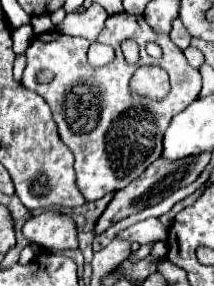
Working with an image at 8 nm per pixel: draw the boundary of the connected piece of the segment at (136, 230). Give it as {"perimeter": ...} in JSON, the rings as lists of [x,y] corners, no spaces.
{"perimeter":[[[147,218],[143,222],[137,222],[129,226],[127,230],[119,232],[121,238],[127,238],[131,242],[147,244],[147,242],[157,242],[157,240],[167,240],[167,228],[159,222],[159,218]]]}

